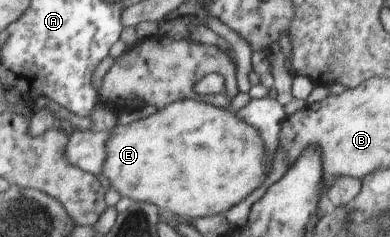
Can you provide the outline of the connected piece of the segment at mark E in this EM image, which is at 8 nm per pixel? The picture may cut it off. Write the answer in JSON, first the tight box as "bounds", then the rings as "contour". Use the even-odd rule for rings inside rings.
{"bounds":[102,99,272,220],"contour":[[[182,99],[180,102],[173,102],[171,105],[157,110],[148,118],[136,120],[127,126],[114,125],[110,129],[110,136],[106,140],[106,160],[102,164],[102,174],[110,182],[110,187],[114,188],[121,198],[129,198],[132,202],[148,203],[157,205],[161,212],[176,215],[186,220],[203,218],[206,216],[216,216],[230,210],[236,204],[239,204],[244,198],[247,198],[254,190],[258,189],[271,173],[272,164],[264,164],[264,156],[268,154],[267,147],[264,146],[264,140],[260,136],[260,130],[256,126],[250,126],[242,118],[238,118],[237,112],[229,109],[220,108],[210,103],[196,101],[192,99]]]}

